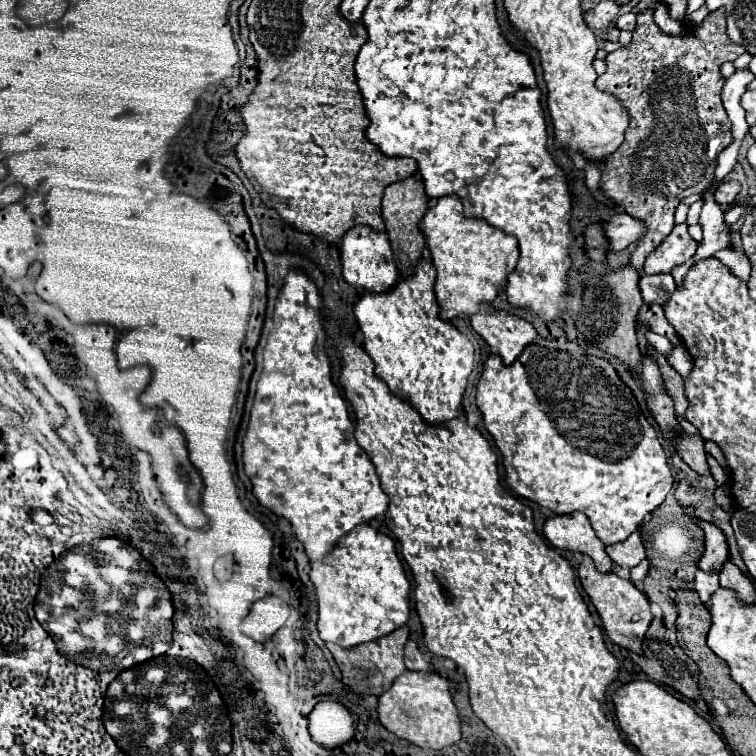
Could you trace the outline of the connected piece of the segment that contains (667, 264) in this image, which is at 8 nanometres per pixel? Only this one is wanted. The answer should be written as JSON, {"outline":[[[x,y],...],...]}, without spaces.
{"outline":[[[687,223],[675,225],[671,235],[645,259],[643,271],[653,273],[671,273],[673,267],[689,261],[697,251],[697,241],[689,235]]]}

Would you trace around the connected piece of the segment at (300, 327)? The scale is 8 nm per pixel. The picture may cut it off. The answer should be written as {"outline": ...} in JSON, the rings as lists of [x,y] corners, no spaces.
{"outline":[[[291,271],[275,303],[273,329],[265,345],[263,373],[257,383],[257,395],[251,409],[251,421],[243,439],[245,473],[253,483],[259,503],[291,521],[297,539],[305,545],[311,561],[319,561],[331,553],[341,537],[357,525],[385,515],[389,497],[381,489],[379,475],[353,437],[353,421],[347,405],[331,381],[331,365],[325,349],[325,331],[321,323],[321,297],[313,281],[303,273]]]}

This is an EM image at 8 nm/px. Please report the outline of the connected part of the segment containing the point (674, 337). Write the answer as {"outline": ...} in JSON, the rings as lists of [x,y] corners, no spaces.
{"outline":[[[643,303],[637,317],[641,317],[643,323],[647,323],[655,333],[667,337],[673,345],[681,345],[681,335],[675,331],[675,327],[669,323],[669,319],[665,317],[665,311],[663,307],[658,304]]]}

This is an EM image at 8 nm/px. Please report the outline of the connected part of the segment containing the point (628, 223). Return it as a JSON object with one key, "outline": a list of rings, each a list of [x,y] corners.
{"outline":[[[623,215],[605,223],[605,235],[609,239],[611,251],[623,251],[627,245],[641,241],[641,237],[647,233],[645,223],[637,223],[635,219],[621,219],[621,217]]]}

